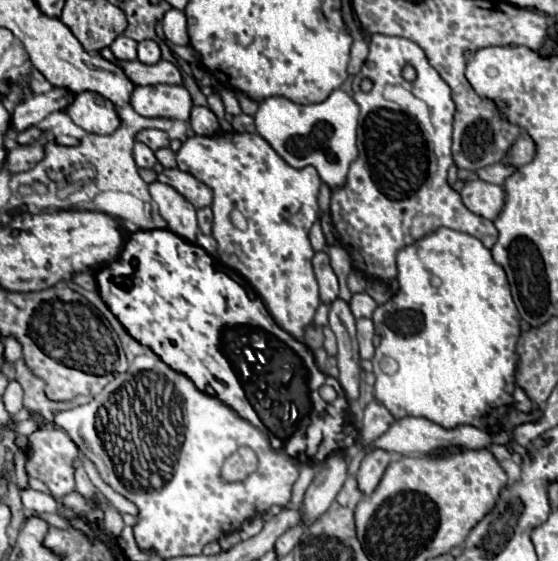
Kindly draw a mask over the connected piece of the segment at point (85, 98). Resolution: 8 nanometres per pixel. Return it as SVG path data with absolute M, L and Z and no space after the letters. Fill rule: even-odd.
M96 92L76 94L74 102L66 108L66 114L90 134L112 134L120 126L116 106Z

